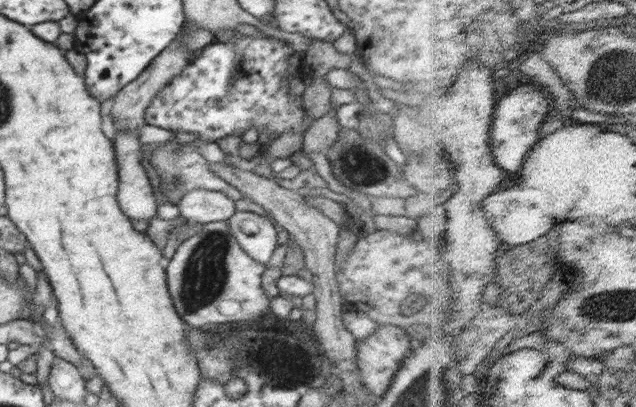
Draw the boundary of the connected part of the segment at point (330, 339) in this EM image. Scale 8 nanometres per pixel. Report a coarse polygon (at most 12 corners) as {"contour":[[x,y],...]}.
{"contour":[[208,163],[301,247],[315,278],[313,331],[332,363],[357,369],[335,276],[339,228],[303,195]]}

